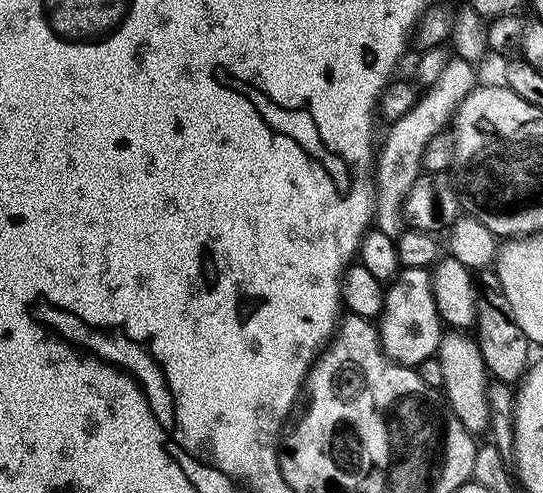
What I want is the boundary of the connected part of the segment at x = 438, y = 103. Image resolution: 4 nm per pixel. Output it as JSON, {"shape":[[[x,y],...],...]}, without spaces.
{"shape":[[[452,58],[446,70],[439,75],[438,82],[430,85],[428,89],[417,99],[416,105],[401,118],[391,125],[392,128],[388,132],[388,137],[384,140],[384,145],[379,145],[378,155],[374,160],[374,183],[376,186],[376,210],[374,213],[374,228],[393,238],[398,237],[406,228],[404,219],[404,203],[407,200],[407,195],[415,186],[418,176],[421,175],[423,162],[423,152],[426,150],[427,143],[439,132],[445,131],[449,127],[450,121],[456,115],[456,109],[460,107],[460,103],[469,96],[473,88],[477,87],[476,80],[477,69],[468,62]]]}

